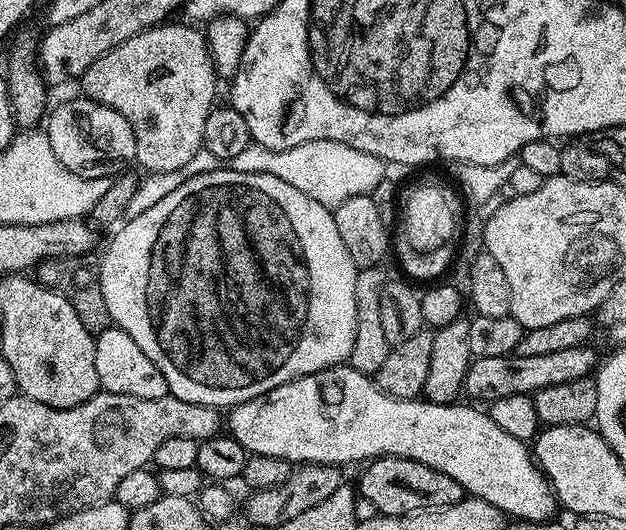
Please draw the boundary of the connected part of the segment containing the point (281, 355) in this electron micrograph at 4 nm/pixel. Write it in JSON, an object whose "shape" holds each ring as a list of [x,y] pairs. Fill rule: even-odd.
{"shape":[[[228,168],[200,174],[179,184],[175,192],[163,196],[163,200],[159,200],[159,204],[152,206],[148,212],[143,212],[143,216],[128,219],[117,232],[110,240],[101,262],[99,261],[103,298],[110,309],[112,321],[122,330],[129,331],[135,344],[139,344],[139,348],[147,352],[147,357],[155,364],[155,368],[163,372],[163,380],[167,380],[167,388],[172,397],[187,400],[191,404],[232,408],[263,396],[287,384],[292,378],[302,378],[304,374],[314,374],[348,363],[351,344],[355,344],[357,266],[339,236],[339,228],[335,228],[333,210],[319,204],[319,200],[311,200],[311,196],[299,192],[299,188],[291,188],[291,184],[279,180],[279,176],[235,172]],[[120,282],[126,282],[125,295],[121,298],[125,310],[117,303],[117,285]]]}

